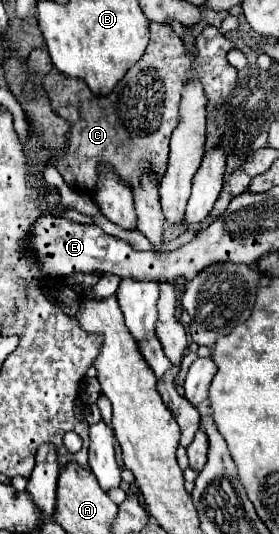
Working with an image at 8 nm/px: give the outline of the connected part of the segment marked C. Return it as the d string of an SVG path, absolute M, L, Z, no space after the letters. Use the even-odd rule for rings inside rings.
M150 24L150 44L144 56L126 72L118 86L104 98L94 98L90 90L78 78L68 78L60 74L46 50L32 50L26 66L30 76L38 76L42 92L48 96L52 110L64 118L70 126L66 138L66 150L62 160L52 164L62 174L68 186L94 194L98 182L98 168L102 164L112 166L112 170L126 182L132 190L138 188L140 178L148 172L150 178L160 184L166 174L168 164L168 142L170 134L178 126L178 108L182 100L182 88L190 80L198 80L204 86L208 98L208 124L206 136L218 130L216 112L222 104L228 104L230 94L240 84L236 68L226 60L226 54L234 50L234 42L226 38L216 26L204 26L202 34L194 42L196 54L186 50L186 44L174 34L168 24ZM144 164L148 166L144 168Z

